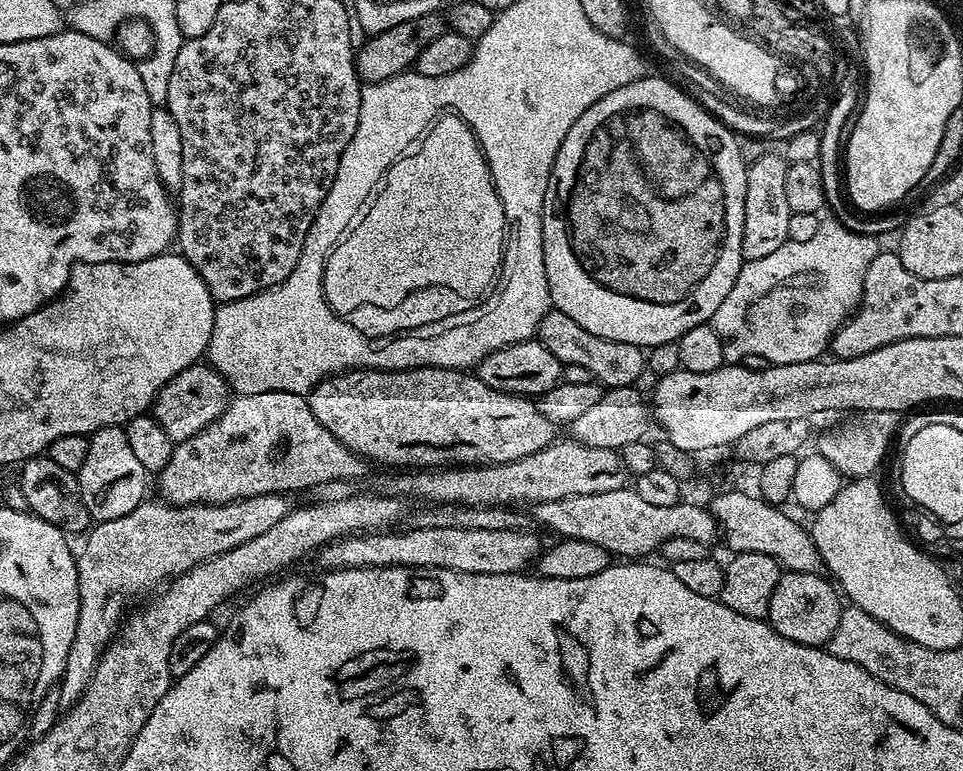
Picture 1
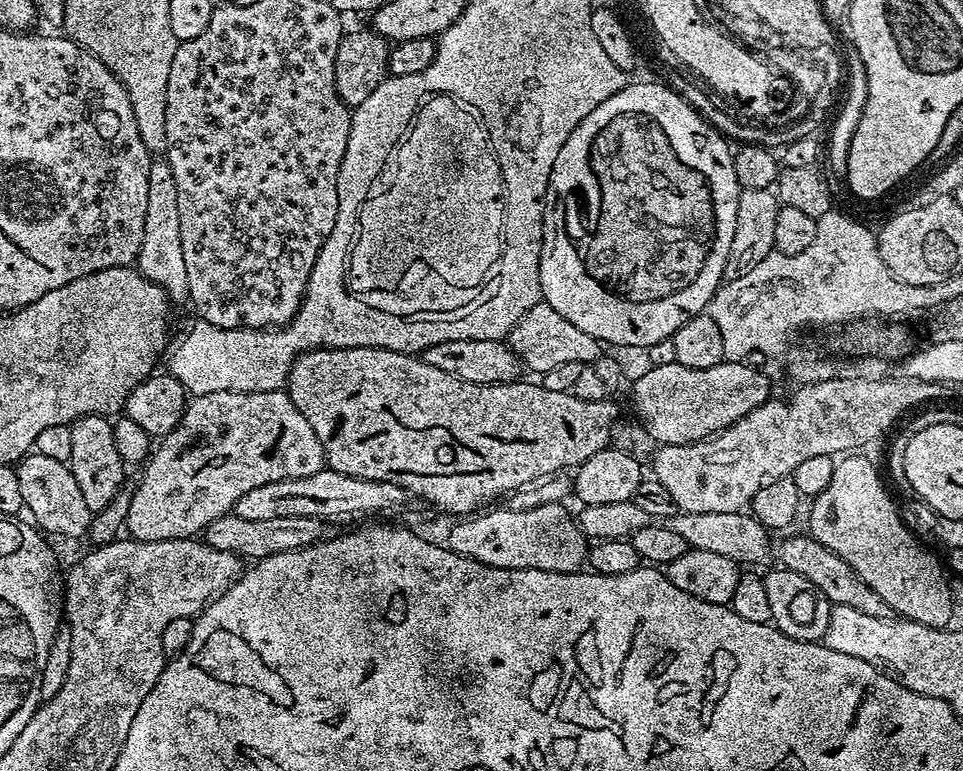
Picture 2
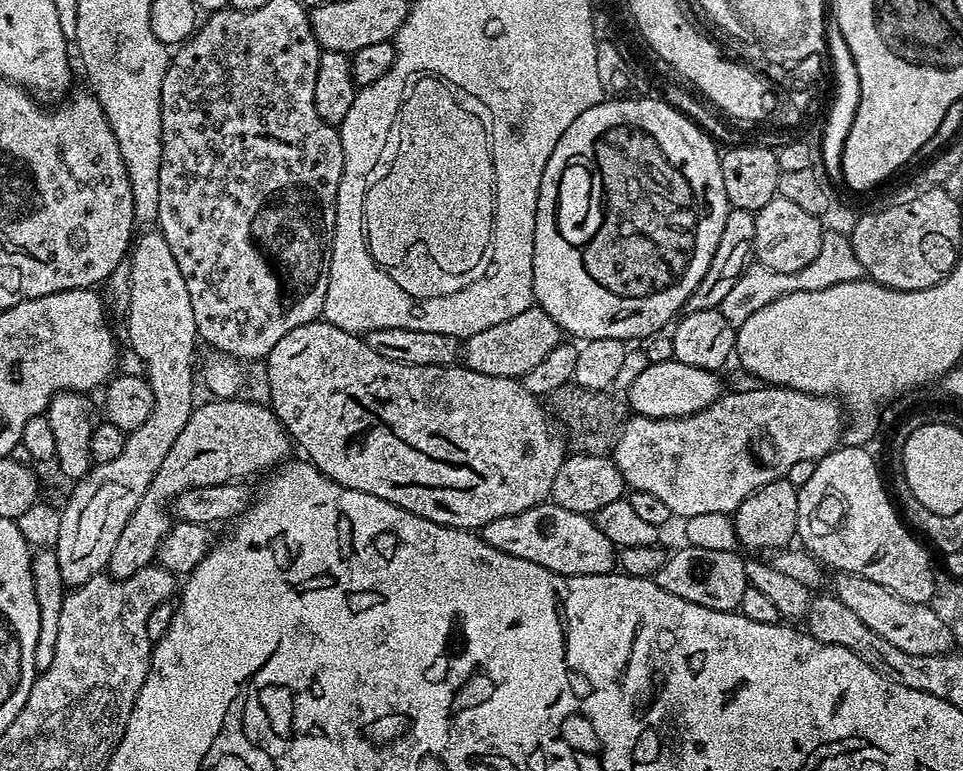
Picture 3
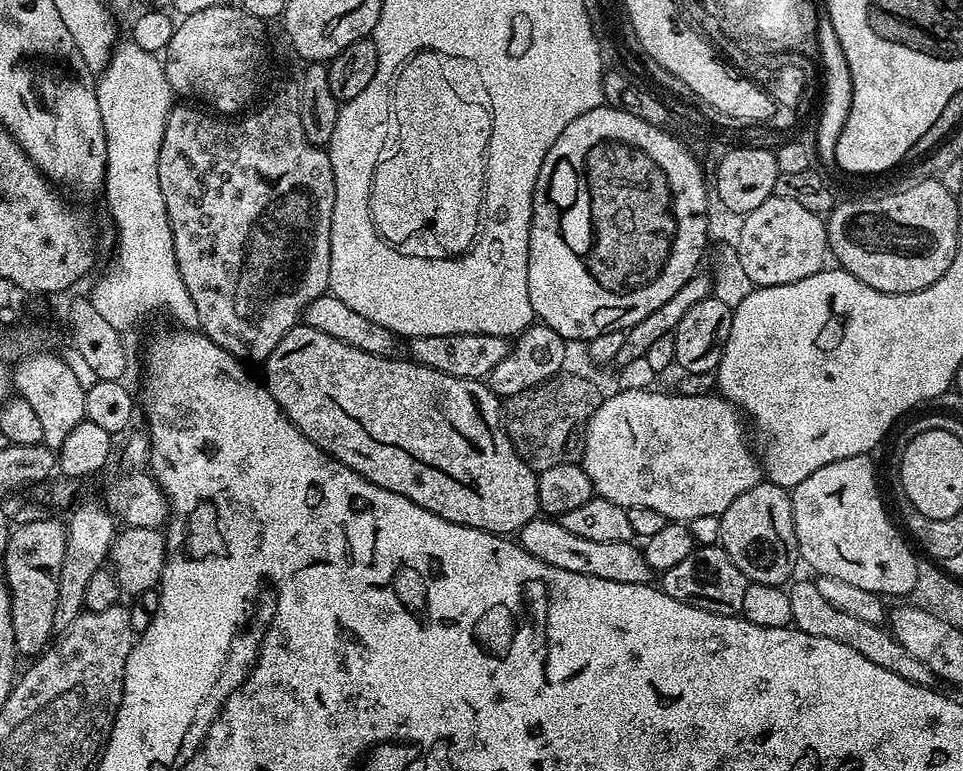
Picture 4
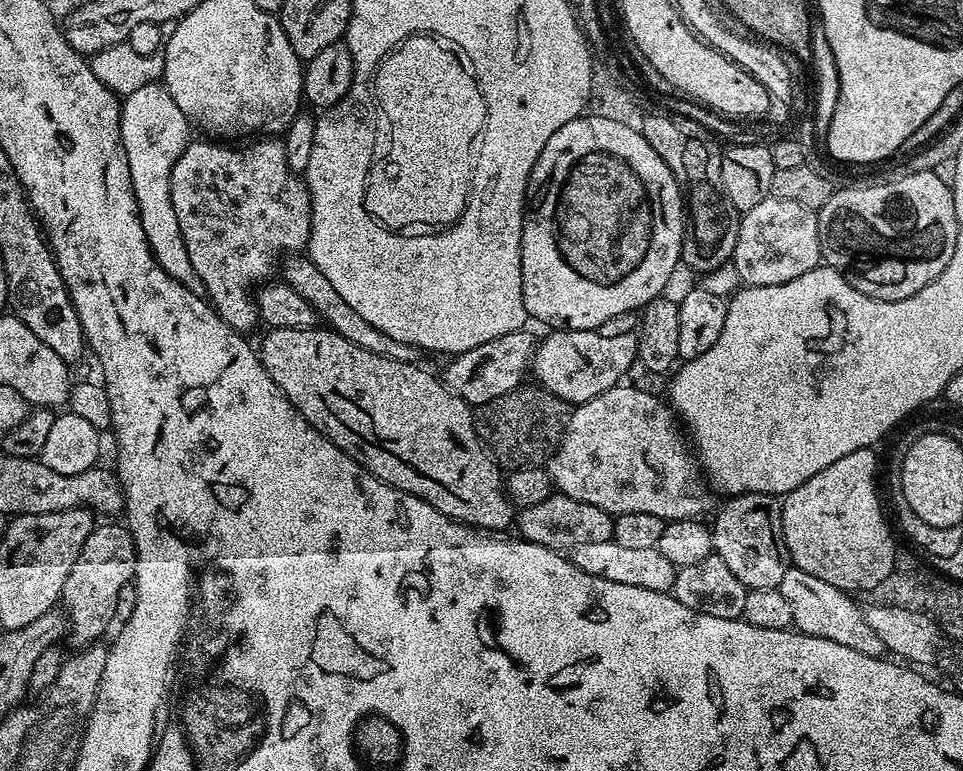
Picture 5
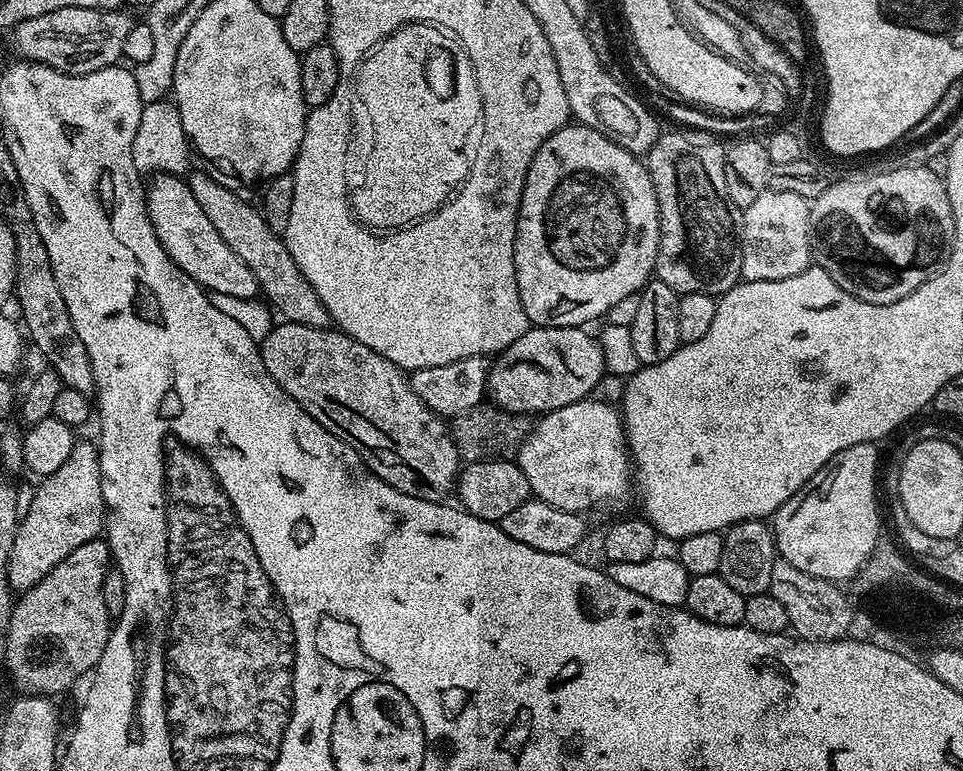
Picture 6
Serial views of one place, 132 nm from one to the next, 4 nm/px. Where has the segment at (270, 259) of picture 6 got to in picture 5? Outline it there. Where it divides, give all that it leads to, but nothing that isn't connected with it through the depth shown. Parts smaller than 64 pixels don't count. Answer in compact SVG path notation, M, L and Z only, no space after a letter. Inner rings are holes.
M289 255L283 261L282 272L283 268L283 283L288 284L298 294L302 294L302 298L306 298L306 302L310 302L310 306L316 311L317 317L333 332L338 333L342 338L346 338L346 342L354 342L354 346L362 346L362 350L370 350L370 354L382 354L382 358L394 358L394 362L414 364L421 359L419 357L422 356L421 349L406 342L397 342L396 339L389 338L387 334L382 334L382 330L374 330L374 326L370 326L370 322L366 322L366 318L361 318L338 295L338 290L334 290L334 286L327 280L326 274L322 274L322 270L318 270L318 266L314 266L314 262L308 259L307 255Z

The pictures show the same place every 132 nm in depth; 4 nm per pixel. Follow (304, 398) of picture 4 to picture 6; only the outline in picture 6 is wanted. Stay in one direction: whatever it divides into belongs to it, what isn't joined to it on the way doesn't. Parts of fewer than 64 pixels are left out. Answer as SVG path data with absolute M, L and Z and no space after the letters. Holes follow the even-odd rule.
M280 322L272 327L270 334L266 334L264 340L259 341L259 346L260 357L270 374L270 378L274 378L274 382L278 382L278 386L282 386L282 390L286 390L286 394L290 394L290 398L294 398L294 402L298 402L298 406L302 406L302 410L306 410L306 414L310 414L310 418L314 418L322 427L330 430L330 434L334 434L334 438L342 438L342 442L346 442L346 446L353 448L360 455L365 466L378 478L382 478L382 482L394 486L394 490L402 490L402 494L410 494L414 498L422 498L435 504L447 501L448 495L450 497L453 495L456 477L460 475L462 461L452 441L449 425L446 423L445 417L430 410L430 406L426 406L426 402L422 402L422 398L418 398L418 394L414 394L414 390L408 385L405 369L398 367L397 364L386 358L382 358L382 354L374 354L374 350L370 350L370 346L362 346L362 342L350 338L345 332L332 326L315 328L305 324Z

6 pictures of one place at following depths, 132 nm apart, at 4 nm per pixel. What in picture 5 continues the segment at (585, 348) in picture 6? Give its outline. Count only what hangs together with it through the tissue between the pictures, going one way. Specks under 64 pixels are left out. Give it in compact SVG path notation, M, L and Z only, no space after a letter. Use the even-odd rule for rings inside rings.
M552 330L547 333L545 340L541 339L536 345L536 355L533 356L530 365L531 371L536 372L535 379L541 388L550 390L558 398L562 398L569 406L584 404L590 398L598 398L606 390L616 387L627 377L630 370L630 362L637 360L636 351L638 342L637 333L618 334L615 338L602 338L595 330Z

